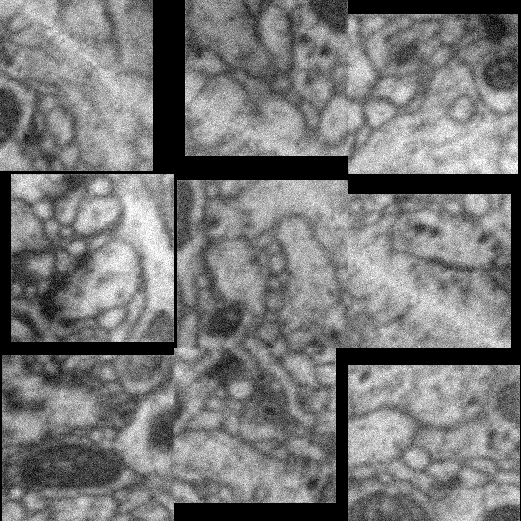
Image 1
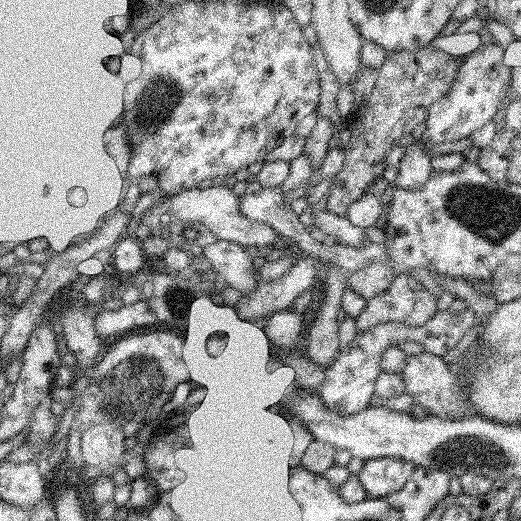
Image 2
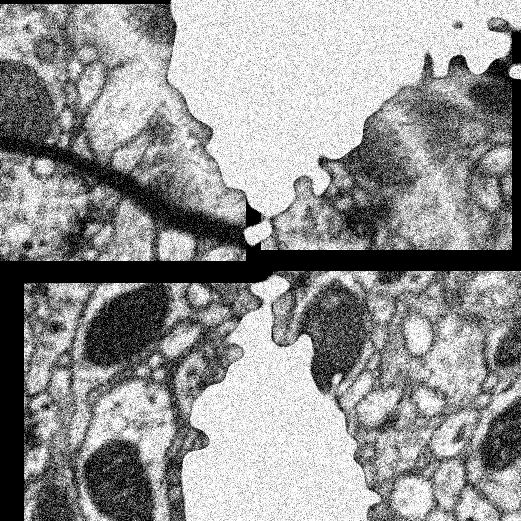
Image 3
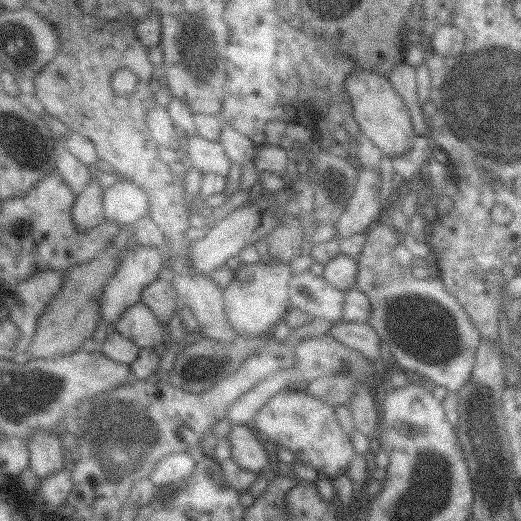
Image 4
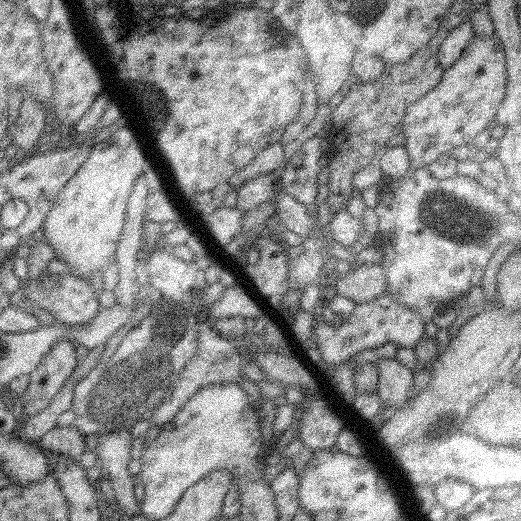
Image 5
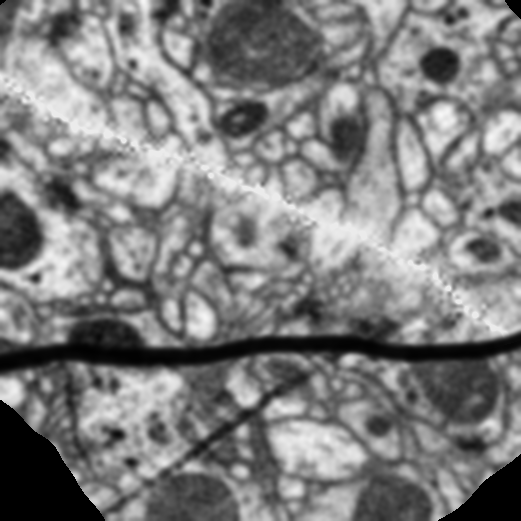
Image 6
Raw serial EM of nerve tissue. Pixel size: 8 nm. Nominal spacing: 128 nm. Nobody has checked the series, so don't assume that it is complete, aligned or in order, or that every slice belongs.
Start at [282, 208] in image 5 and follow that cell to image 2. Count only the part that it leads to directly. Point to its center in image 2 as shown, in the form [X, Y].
[332, 226]

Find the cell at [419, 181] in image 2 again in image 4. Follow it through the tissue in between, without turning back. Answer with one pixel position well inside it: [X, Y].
[89, 213]

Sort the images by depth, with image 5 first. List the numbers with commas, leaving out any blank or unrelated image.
5, 2, 1, 4, 3, 6

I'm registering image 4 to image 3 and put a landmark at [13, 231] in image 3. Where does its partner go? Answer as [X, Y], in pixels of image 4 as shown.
[493, 247]

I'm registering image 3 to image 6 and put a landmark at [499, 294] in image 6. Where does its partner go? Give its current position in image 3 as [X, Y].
[448, 384]

